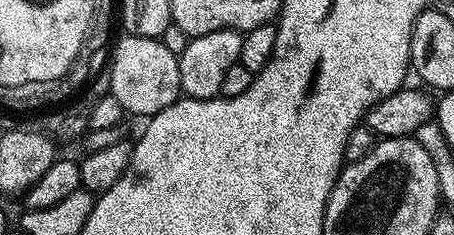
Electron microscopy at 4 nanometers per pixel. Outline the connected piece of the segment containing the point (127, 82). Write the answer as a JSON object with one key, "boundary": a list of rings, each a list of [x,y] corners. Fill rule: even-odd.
{"boundary":[[[122,35],[122,40],[113,48],[113,69],[109,72],[109,84],[111,95],[119,98],[119,106],[123,106],[126,113],[132,116],[145,116],[151,118],[159,114],[167,106],[171,106],[182,95],[181,83],[179,82],[179,66],[175,54],[167,50],[167,46],[160,39],[151,36]]]}

